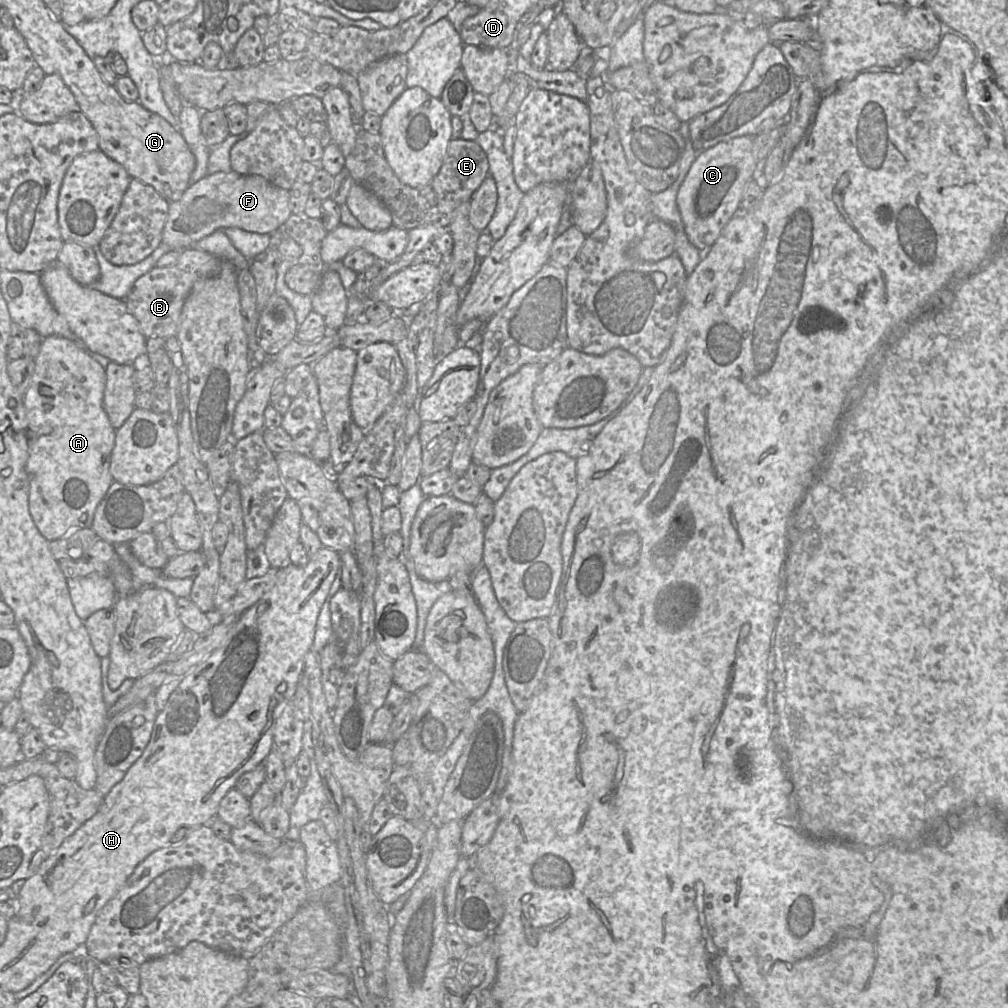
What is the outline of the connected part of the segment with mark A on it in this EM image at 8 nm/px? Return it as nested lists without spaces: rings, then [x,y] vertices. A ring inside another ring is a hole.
[[[48,336],[43,339],[39,354],[34,359],[35,367],[30,385],[23,395],[23,404],[26,411],[28,428],[24,433],[28,433],[30,439],[29,457],[26,463],[26,472],[29,478],[29,512],[31,517],[44,538],[48,541],[56,540],[69,535],[80,528],[91,528],[95,510],[98,504],[106,495],[109,487],[114,482],[110,473],[111,453],[115,444],[116,429],[111,426],[109,418],[103,407],[103,396],[106,383],[105,368],[94,360],[86,351],[77,346],[73,341],[61,336]],[[49,425],[52,431],[48,435],[39,434],[40,426]]]

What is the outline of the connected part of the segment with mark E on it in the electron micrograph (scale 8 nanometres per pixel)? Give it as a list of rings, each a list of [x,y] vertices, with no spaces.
[[[361,128],[357,130],[355,146],[346,157],[344,168],[350,172],[355,183],[371,191],[385,205],[391,214],[392,226],[408,231],[426,225],[448,227],[457,207],[463,202],[469,201],[487,177],[489,164],[485,152],[475,141],[461,138],[451,139],[443,164],[435,178],[424,187],[414,188],[403,184],[394,174],[385,158],[380,135],[378,133],[369,133]]]

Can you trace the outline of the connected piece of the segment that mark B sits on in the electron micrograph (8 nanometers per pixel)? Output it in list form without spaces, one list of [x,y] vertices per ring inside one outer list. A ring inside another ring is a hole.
[[[197,248],[182,250],[178,261],[170,266],[154,267],[140,276],[134,283],[125,303],[130,313],[137,320],[143,335],[152,337],[175,337],[184,302],[193,287],[200,281],[217,276],[224,260],[207,251]]]

